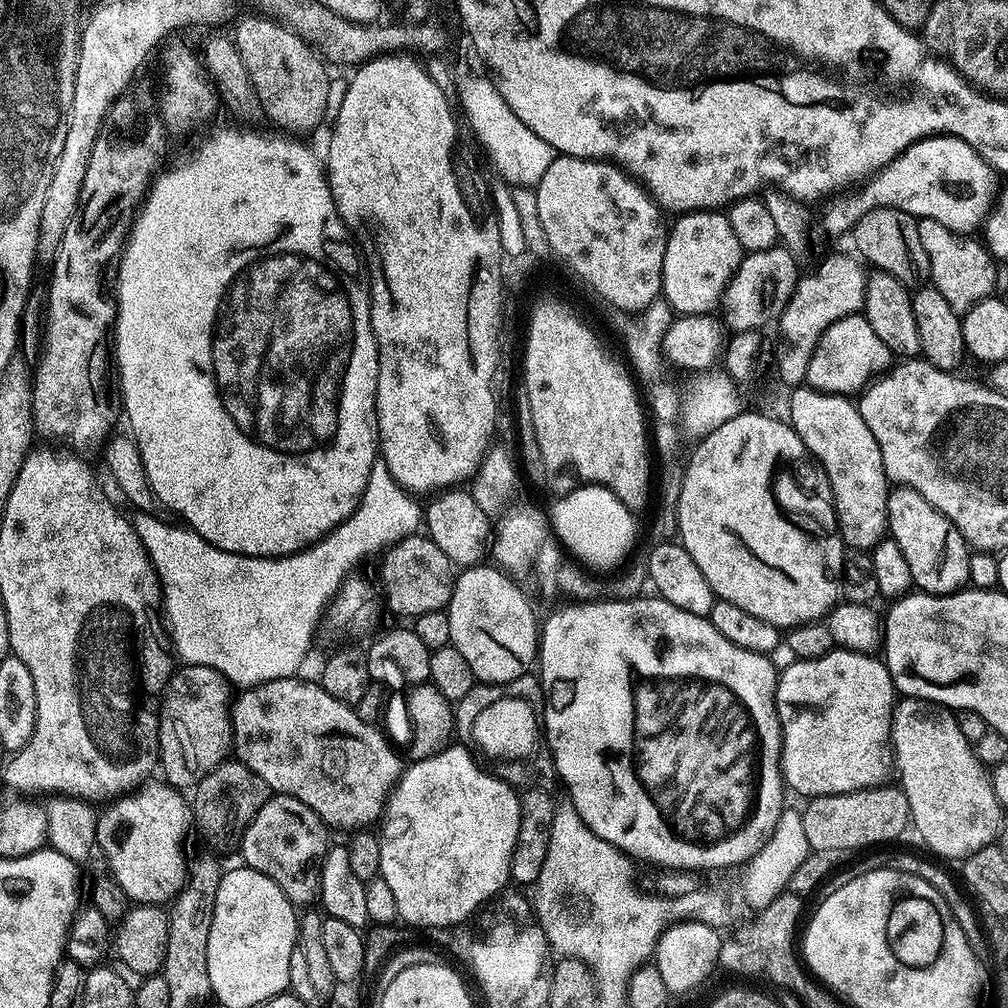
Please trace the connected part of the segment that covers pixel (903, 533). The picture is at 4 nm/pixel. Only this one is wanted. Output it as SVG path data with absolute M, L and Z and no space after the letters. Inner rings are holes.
M896 486L888 493L888 532L894 542L898 542L898 547L902 549L902 555L906 558L910 566L913 585L921 592L929 592L935 596L948 596L952 592L959 592L968 584L968 558L970 555L970 545L962 538L958 526L946 518L918 490L910 490L903 486Z

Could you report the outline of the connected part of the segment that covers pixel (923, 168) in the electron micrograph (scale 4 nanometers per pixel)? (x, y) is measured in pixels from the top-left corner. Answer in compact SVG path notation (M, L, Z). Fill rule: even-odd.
M927 136L917 144L911 144L905 152L898 154L894 162L887 164L851 190L840 190L827 197L824 208L824 232L828 236L847 237L860 219L870 210L893 208L920 220L942 222L950 230L961 234L972 234L983 225L998 190L997 173L981 158L972 147L953 136Z

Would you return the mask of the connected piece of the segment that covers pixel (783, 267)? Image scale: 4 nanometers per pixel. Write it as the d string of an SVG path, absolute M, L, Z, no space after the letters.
M783 246L758 250L757 252L750 252L745 255L744 259L740 261L738 270L730 278L724 290L724 296L721 297L718 305L718 312L722 317L722 324L725 329L732 328L731 331L733 333L755 332L757 330L764 330L764 327L771 320L772 323L779 321L786 302L790 302L790 298L796 289L798 271L796 272L796 260L792 256L795 255Z

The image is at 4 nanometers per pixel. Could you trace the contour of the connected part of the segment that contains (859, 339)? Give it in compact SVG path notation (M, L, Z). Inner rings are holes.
M863 314L847 316L834 322L822 334L814 350L814 358L810 358L810 370L806 384L809 388L817 388L819 392L851 397L853 394L863 392L868 384L877 376L887 372L893 364L892 352L886 350L878 334L874 334L866 317Z

